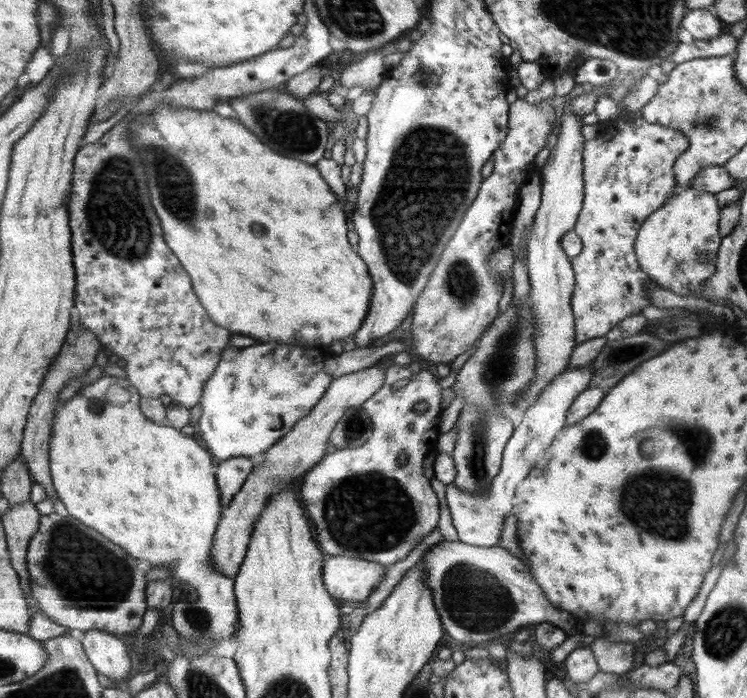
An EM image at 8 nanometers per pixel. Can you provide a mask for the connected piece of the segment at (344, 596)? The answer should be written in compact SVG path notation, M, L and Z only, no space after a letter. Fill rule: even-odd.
M331 556L323 560L322 582L336 600L366 600L384 579L381 564L369 560Z

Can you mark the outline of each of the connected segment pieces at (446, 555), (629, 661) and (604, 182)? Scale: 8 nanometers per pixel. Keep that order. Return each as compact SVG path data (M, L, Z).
M444 540L429 548L420 561L443 629L456 642L467 646L482 645L486 640L494 641L503 634L516 633L526 624L550 623L561 628L568 636L583 632L577 618L552 605L536 580L532 580L525 564L500 545L486 548Z
M605 636L600 640L593 639L592 642L591 652L597 660L597 665L600 671L608 674L626 674L634 669L634 658L631 657L634 653L634 647L631 643L615 643Z
M616 118L608 123L603 124L600 133L594 139L587 140L584 143L583 154L583 207L579 212L578 220L574 225L574 232L578 234L581 239L583 247L578 256L571 258L573 271L575 274L575 287L571 298L571 307L573 310L573 317L575 320L575 341L576 344L592 340L594 338L603 337L611 328L614 328L616 324L623 318L637 315L641 313L645 306L652 304L650 297L648 297L648 284L655 284L651 278L640 268L637 256L635 253L635 240L638 235L639 228L642 223L650 216L652 212L656 212L660 208L672 192L678 192L679 188L676 184L675 174L673 171L674 163L676 159L688 148L688 138L684 136L679 130L674 130L671 126L666 128L659 124L650 124L643 118L637 119L634 123L627 123L622 118Z

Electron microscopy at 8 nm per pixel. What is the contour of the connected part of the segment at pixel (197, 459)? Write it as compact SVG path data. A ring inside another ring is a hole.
M104 375L100 380L97 380L96 382L93 382L92 384L82 386L80 391L76 393L75 396L73 396L71 399L68 399L67 402L63 406L59 406L55 410L55 418L53 420L52 425L52 442L50 442L50 449L49 449L49 468L50 468L50 476L53 484L53 488L56 491L56 494L58 495L58 500L62 502L62 505L65 508L68 508L68 514L70 516L74 516L76 520L80 520L82 524L86 524L86 526L90 526L90 528L94 528L96 532L100 532L100 534L104 534L108 540L112 540L114 544L118 544L118 546L122 546L130 556L134 556L134 558L140 558L140 560L146 560L146 562L152 562L152 564L156 564L156 566L166 566L168 578L171 580L172 586L175 589L173 585L172 578L177 578L178 582L181 585L186 586L189 590L195 590L198 593L198 596L196 596L196 600L192 602L192 600L180 600L179 602L175 603L174 610L172 611L172 619L171 619L171 625L174 627L174 630L181 636L181 638L185 638L186 640L195 640L195 642L199 642L201 646L205 646L207 650L210 650L210 652L213 652L214 649L218 648L222 642L225 640L228 640L232 635L237 632L239 627L239 616L238 616L238 607L237 607L237 600L235 597L235 585L234 580L222 575L220 571L218 571L215 566L213 566L213 560L211 560L211 554L209 553L211 551L211 546L213 543L213 538L216 532L216 529L218 528L218 524L220 523L220 518L222 517L222 503L220 503L220 495L219 495L219 489L218 484L216 481L216 468L214 468L214 464L212 464L212 456L209 454L208 449L202 448L196 440L194 440L193 437L189 437L185 435L184 433L181 433L181 431L176 430L175 428L172 428L171 426L168 426L167 424L160 425L156 424L155 422L152 422L151 420L148 420L145 417L145 414L141 411L139 400L141 399L141 396L139 395L139 392L137 391L137 388L135 386L132 386L129 383L129 380L124 377L115 377L115 376L109 376ZM114 384L118 384L118 386L122 386L122 388L125 388L130 393L130 400L127 403L124 403L124 405L116 405L108 401L108 398L106 397L106 390L110 388L110 386L114 386Z

